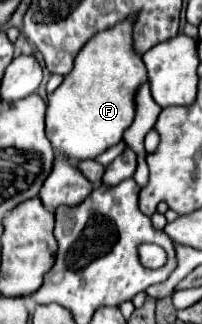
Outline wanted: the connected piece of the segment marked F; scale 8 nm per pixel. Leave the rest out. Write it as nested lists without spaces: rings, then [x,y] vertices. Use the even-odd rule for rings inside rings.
[[[129,16],[127,20],[95,34],[77,54],[75,66],[65,76],[63,84],[53,94],[49,94],[45,124],[51,146],[73,162],[97,158],[99,154],[103,154],[107,148],[117,144],[123,138],[123,132],[131,126],[135,116],[135,94],[145,82],[149,82],[147,68],[141,56],[133,50],[133,16]]]

